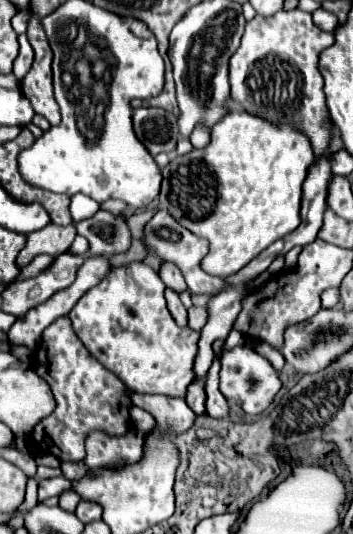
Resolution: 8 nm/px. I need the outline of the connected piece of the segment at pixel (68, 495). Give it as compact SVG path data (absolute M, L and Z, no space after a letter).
M65 491L59 496L58 505L64 510L74 512L80 500L80 496L74 491Z

